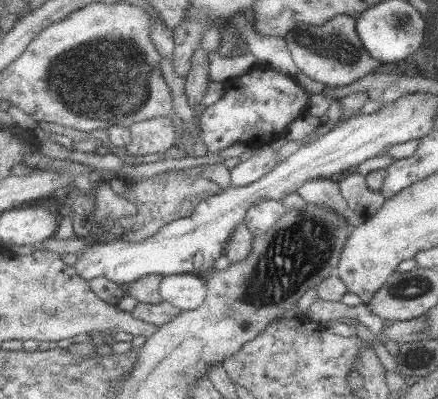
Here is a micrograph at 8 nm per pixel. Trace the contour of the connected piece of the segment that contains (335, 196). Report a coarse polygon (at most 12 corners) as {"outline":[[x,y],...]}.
{"outline":[[313,178],[298,193],[306,203],[329,206],[355,225],[366,221],[349,205],[341,184]]}

